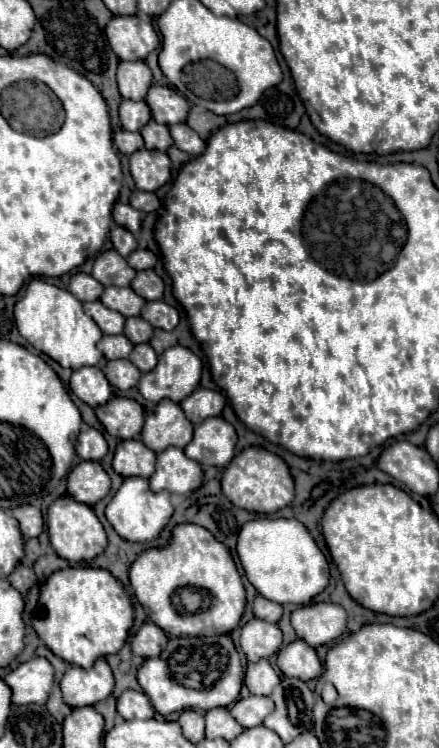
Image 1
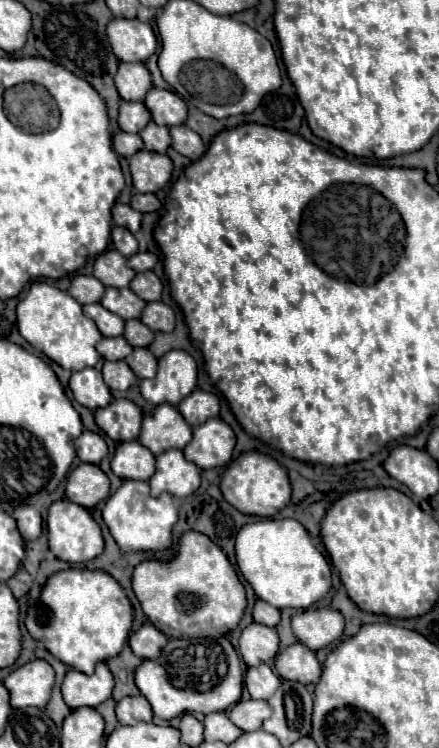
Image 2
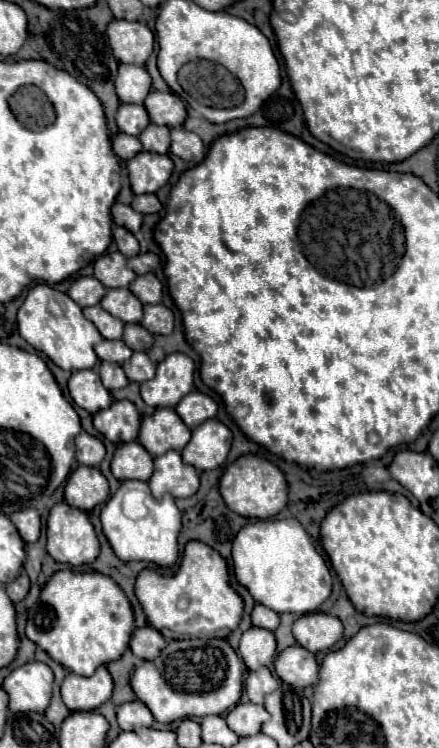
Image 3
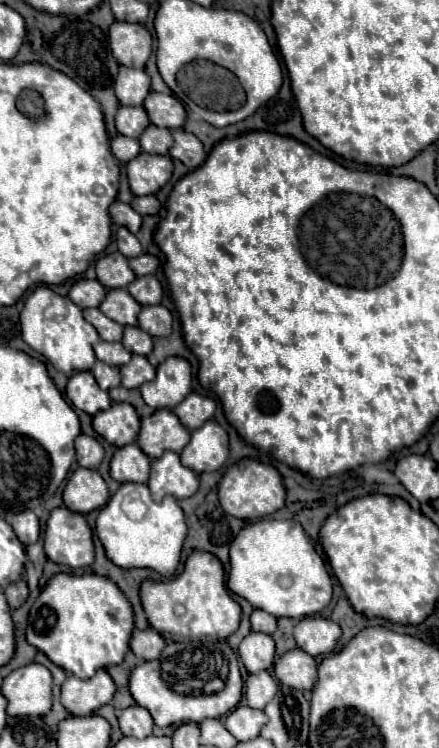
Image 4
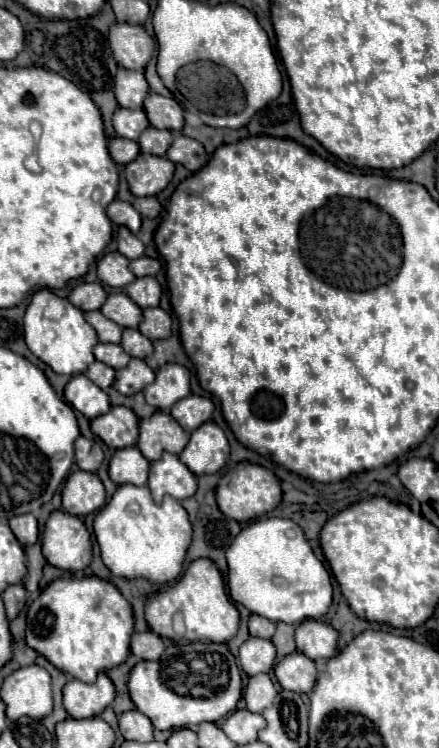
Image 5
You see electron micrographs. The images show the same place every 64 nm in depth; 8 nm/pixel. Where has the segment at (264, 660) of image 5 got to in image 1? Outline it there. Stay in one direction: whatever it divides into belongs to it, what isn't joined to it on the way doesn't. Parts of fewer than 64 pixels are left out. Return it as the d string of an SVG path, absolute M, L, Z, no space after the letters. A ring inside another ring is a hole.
M254 618L242 628L240 648L250 662L274 656L280 650L280 646L282 646L282 636L276 624L268 624L266 620Z

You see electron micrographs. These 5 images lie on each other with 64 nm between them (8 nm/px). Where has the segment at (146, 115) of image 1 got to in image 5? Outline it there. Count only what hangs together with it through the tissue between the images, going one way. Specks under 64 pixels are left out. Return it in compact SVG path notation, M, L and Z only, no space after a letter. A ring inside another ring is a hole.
M118 108L112 116L112 124L116 134L128 140L138 140L142 130L150 126L148 118L144 116L144 110L128 110L128 108Z

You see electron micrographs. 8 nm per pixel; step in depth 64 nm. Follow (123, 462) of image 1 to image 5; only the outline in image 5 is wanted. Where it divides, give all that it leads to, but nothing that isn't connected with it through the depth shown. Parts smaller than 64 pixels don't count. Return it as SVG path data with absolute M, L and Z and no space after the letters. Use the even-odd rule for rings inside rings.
M128 446L122 450L116 450L110 460L110 478L112 482L120 484L134 484L144 486L148 482L148 460L142 456L142 452L136 446Z

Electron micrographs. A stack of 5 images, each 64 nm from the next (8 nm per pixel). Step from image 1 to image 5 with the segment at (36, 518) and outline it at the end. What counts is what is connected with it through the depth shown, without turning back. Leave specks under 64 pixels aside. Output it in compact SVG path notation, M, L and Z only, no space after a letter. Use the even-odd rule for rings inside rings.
M24 514L24 516L14 516L10 520L10 528L14 532L14 536L20 540L22 546L34 544L38 540L38 522L32 514Z

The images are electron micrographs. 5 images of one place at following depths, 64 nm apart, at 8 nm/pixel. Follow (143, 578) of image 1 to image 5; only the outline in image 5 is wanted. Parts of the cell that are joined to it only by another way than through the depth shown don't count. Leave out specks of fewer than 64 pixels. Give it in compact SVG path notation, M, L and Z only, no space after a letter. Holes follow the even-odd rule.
M200 558L188 566L188 570L178 582L170 584L146 604L146 622L154 634L172 642L180 642L180 638L228 642L238 632L240 614L230 602L222 574L218 572L216 564L208 558Z

